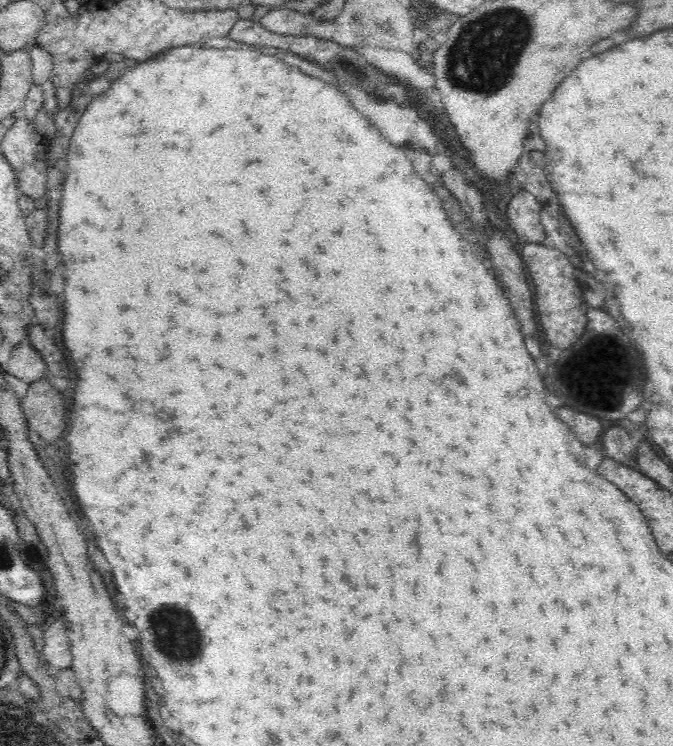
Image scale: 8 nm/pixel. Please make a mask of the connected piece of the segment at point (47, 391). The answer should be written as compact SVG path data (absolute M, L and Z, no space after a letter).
M48 379L30 384L21 404L29 430L37 432L47 445L54 444L64 434L66 410L62 393L52 387Z

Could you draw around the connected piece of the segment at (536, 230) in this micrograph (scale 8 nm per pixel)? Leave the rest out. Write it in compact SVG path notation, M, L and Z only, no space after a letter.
M521 190L509 203L509 224L524 244L546 244L546 233L541 223L543 205L533 194Z

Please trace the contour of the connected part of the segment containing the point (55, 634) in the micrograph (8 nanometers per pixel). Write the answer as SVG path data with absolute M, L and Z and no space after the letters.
M56 619L50 626L45 628L44 644L40 656L51 670L70 669L72 654L67 626Z

